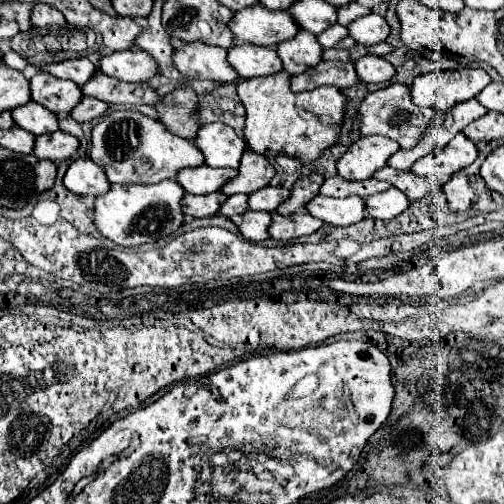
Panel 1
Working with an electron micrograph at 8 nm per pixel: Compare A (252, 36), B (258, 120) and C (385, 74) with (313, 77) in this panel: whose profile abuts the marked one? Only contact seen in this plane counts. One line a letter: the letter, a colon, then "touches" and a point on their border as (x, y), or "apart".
A: apart
B: touches (313, 88)
C: touches (356, 71)

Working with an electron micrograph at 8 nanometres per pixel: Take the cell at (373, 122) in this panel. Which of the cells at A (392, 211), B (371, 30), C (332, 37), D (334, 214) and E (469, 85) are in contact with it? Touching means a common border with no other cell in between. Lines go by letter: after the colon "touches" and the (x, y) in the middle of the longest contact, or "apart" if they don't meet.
A: apart
B: apart
C: apart
D: apart
E: touches (418, 105)

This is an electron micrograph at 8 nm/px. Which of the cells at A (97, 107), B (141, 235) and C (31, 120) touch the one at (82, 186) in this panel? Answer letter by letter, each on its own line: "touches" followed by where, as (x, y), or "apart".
A: apart
B: touches (105, 192)
C: apart

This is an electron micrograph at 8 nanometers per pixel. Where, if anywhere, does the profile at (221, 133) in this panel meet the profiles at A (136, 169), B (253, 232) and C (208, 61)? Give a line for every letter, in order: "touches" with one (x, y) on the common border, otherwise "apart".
A: touches (199, 151)
B: apart
C: apart

